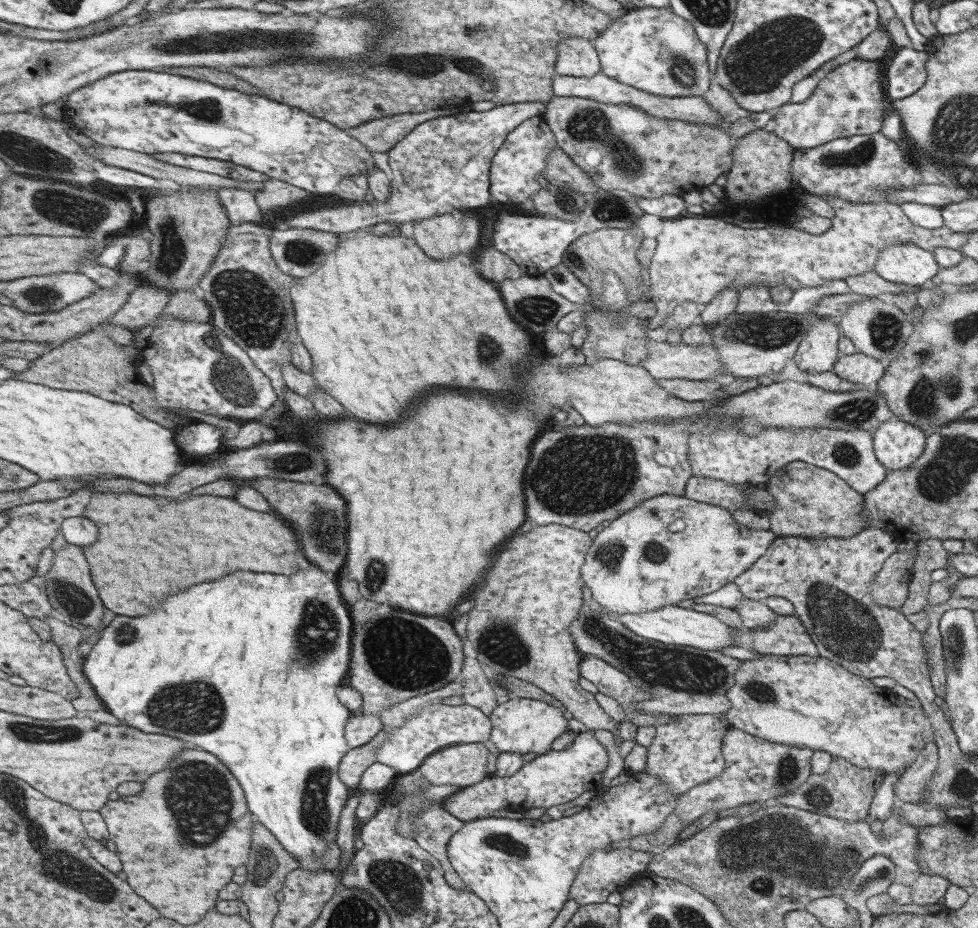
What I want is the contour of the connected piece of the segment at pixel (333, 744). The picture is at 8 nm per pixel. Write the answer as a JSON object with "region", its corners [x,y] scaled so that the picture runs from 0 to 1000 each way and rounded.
{"region":[[[318,606],[306,608],[304,619],[300,621],[263,621],[253,614],[238,616],[230,623],[224,623],[222,627],[210,627],[201,629],[197,634],[191,634],[189,638],[173,642],[158,659],[152,659],[150,664],[111,664],[107,675],[103,677],[103,688],[93,698],[93,703],[87,709],[87,728],[93,733],[93,739],[99,744],[99,748],[105,752],[109,767],[116,769],[126,782],[142,784],[150,791],[167,791],[175,795],[183,795],[197,806],[212,808],[226,817],[230,825],[240,834],[240,838],[246,843],[251,851],[251,860],[255,864],[257,875],[261,877],[261,884],[271,888],[271,892],[279,894],[281,903],[304,925],[308,925],[310,935],[316,938],[330,938],[328,931],[330,920],[336,914],[336,907],[343,907],[343,901],[347,899],[347,879],[355,866],[357,860],[357,847],[349,841],[349,819],[357,813],[357,800],[353,793],[353,784],[357,778],[357,763],[351,761],[345,752],[345,741],[355,737],[357,731],[357,662],[359,653],[353,647],[347,627],[343,625],[343,619],[332,619],[328,612],[324,612]]]}

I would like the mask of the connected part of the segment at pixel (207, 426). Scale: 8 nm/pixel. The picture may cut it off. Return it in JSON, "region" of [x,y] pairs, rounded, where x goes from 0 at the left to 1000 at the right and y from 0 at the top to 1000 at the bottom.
{"region":[[[195,455],[191,461],[181,466],[183,483],[191,489],[216,491],[222,489],[230,474],[230,461],[220,455]]]}

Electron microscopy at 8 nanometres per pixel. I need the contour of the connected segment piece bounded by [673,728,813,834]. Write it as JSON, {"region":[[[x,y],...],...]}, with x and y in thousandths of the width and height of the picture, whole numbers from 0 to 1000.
{"region":[[[749,787],[739,793],[737,802],[741,830],[721,847],[709,847],[698,858],[692,858],[692,869],[688,877],[694,881],[696,892],[694,899],[711,886],[711,881],[719,879],[725,873],[743,873],[754,871],[764,864],[790,864],[790,860],[803,856],[805,851],[813,851],[813,847],[819,847],[823,841],[827,841],[829,834],[829,806],[813,806],[805,802],[792,802],[784,800],[780,795],[768,793],[760,787]]]}

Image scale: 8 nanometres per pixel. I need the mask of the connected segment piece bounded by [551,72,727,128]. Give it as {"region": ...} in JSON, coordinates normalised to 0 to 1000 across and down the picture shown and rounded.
{"region":[[[610,78],[608,82],[602,84],[582,84],[582,82],[565,82],[563,84],[563,97],[565,103],[574,103],[574,106],[600,106],[600,108],[610,108],[615,112],[633,112],[633,114],[645,114],[657,121],[664,121],[666,125],[672,127],[696,127],[696,129],[715,129],[715,131],[723,131],[735,138],[743,138],[743,134],[735,134],[735,125],[731,121],[727,121],[721,110],[717,110],[713,103],[696,103],[696,106],[678,106],[678,103],[668,103],[662,99],[655,99],[647,93],[635,91],[631,86],[625,86],[623,82]]]}

